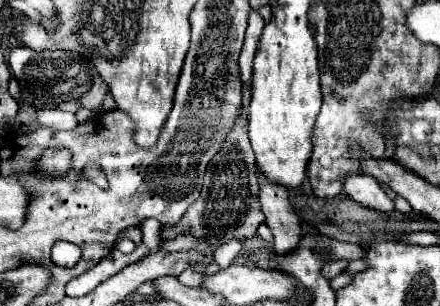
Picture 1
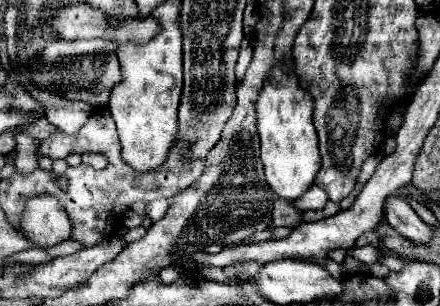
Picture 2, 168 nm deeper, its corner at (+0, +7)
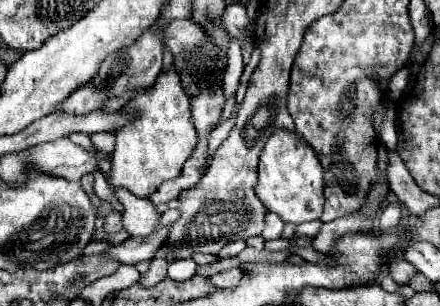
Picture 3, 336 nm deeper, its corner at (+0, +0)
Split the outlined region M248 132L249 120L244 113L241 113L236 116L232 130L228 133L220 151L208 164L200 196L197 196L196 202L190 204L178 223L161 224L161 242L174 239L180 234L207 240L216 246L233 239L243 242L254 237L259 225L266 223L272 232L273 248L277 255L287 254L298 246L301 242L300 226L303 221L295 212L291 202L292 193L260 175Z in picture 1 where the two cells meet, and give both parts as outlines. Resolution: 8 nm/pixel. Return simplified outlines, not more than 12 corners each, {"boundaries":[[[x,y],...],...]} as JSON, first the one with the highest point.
{"boundaries":[[[236,116],[196,202],[161,242],[187,234],[219,246],[256,235],[260,172]],[[260,175],[259,203],[277,255],[302,235],[292,193]]]}

